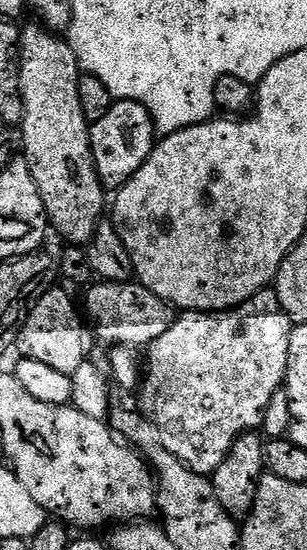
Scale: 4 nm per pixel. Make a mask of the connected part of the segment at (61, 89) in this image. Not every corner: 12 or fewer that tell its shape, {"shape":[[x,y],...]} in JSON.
{"shape":[[21,27],[20,146],[53,233],[92,240],[108,194],[76,52]]}

